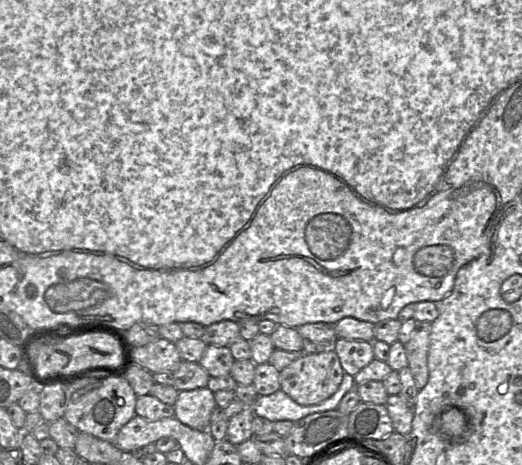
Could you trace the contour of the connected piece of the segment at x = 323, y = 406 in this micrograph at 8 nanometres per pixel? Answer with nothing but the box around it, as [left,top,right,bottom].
[252,373,355,422]

